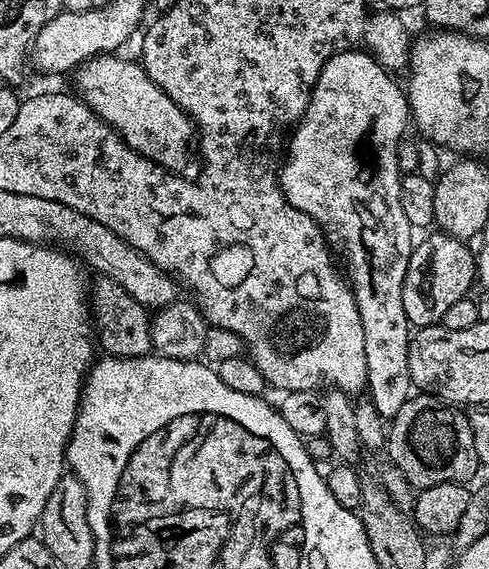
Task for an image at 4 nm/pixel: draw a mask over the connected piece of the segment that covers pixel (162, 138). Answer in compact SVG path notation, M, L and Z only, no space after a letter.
M122 54L94 56L79 64L77 95L87 104L99 120L103 120L125 140L128 147L147 156L154 163L179 174L185 173L190 164L190 143L195 143L194 121L148 74L141 63L125 60Z

